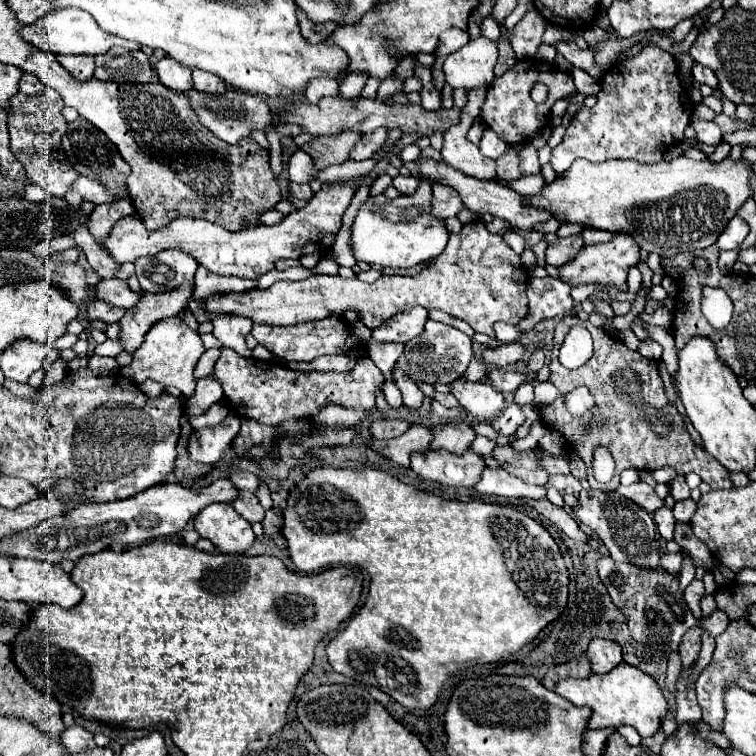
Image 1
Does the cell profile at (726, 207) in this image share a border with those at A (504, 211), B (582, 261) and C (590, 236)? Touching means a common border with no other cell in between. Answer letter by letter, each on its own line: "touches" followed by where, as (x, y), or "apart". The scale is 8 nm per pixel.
A: touches (540, 208)
B: touches (631, 237)
C: touches (599, 229)

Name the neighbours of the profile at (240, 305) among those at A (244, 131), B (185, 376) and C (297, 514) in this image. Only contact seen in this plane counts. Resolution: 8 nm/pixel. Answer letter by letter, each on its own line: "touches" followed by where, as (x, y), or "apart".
A: apart
B: apart
C: apart

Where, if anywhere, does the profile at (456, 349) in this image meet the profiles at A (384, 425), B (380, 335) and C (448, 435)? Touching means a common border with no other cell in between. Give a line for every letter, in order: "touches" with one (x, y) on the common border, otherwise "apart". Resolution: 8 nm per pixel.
A: apart
B: touches (417, 334)
C: apart

